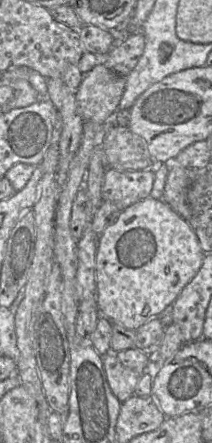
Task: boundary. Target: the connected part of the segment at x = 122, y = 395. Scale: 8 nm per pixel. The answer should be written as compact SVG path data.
M107 353L102 356L107 381L113 394L123 403L132 395L142 373L128 369L122 365L117 353Z

